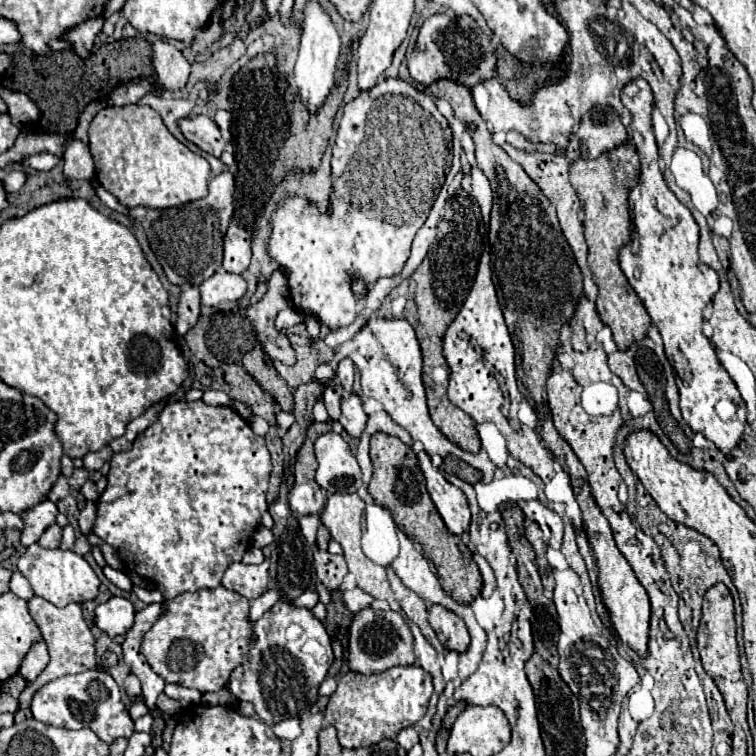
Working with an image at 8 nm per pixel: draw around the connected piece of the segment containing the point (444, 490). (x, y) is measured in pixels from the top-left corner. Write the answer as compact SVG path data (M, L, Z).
M419 452L417 460L427 480L427 490L431 494L431 500L435 502L437 512L441 514L445 526L449 528L451 534L463 534L469 528L469 520L471 520L467 498L457 486L447 482L437 468L433 468L427 452Z

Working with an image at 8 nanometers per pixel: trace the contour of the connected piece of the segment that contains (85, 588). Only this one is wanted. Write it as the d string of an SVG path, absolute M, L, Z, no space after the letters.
M31 544L19 558L17 568L29 580L35 596L45 598L59 608L67 606L69 602L83 604L87 600L95 600L95 596L99 592L97 574L93 572L93 568L87 564L87 560L83 556L79 556L71 550L61 550L61 548L47 550L47 548L41 548L39 544Z

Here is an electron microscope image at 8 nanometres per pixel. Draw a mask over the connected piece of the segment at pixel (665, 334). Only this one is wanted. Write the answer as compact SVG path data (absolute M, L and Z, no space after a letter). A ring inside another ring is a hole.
M633 80L621 90L621 100L625 108L633 114L631 138L641 158L641 180L629 194L629 214L633 220L633 232L637 232L641 242L641 252L639 256L633 256L629 252L629 244L621 248L621 268L637 296L643 300L643 306L647 308L653 324L659 328L659 334L665 342L665 354L675 370L675 382L681 394L683 420L693 432L701 432L727 458L731 458L733 450L743 438L747 408L743 398L739 396L735 382L717 360L711 342L701 330L703 308L717 294L719 276L713 268L699 262L699 226L689 208L683 206L669 190L659 168L657 142L651 126L651 112L655 104L651 86L645 80ZM635 268L639 268L639 271L635 271Z

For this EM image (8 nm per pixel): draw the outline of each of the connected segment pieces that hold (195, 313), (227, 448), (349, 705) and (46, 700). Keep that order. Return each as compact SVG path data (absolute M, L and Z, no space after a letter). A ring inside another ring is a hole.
M191 286L191 288L185 288L183 294L181 294L181 302L179 302L179 318L177 318L177 324L175 324L175 330L179 336L185 336L187 330L197 322L199 318L199 310L201 308L201 302L197 302L197 286Z
M179 400L175 404L165 406L165 410L161 412L161 416L157 418L157 422L153 422L145 432L141 432L131 450L113 454L111 458L111 470L107 474L107 488L103 492L103 496L97 502L97 520L95 520L95 534L111 544L115 550L119 550L119 558L123 562L127 562L127 566L131 566L139 576L143 578L153 578L153 582L157 584L157 588L161 590L165 600L175 598L177 594L183 592L199 592L203 588L217 588L221 584L223 572L227 570L229 564L233 562L241 562L243 554L249 550L249 538L251 532L257 530L259 522L261 522L261 514L267 510L267 502L265 502L265 494L267 494L267 484L269 484L269 474L271 474L271 456L267 452L265 440L261 436L257 436L249 422L243 420L237 412L233 412L233 408L227 406L207 406L201 400L197 402L187 402L187 400Z
M397 666L371 676L347 672L339 680L337 690L329 696L325 720L337 728L343 748L367 748L385 738L395 740L399 730L419 722L427 712L431 694L431 676L419 666Z
M87 670L81 674L67 674L51 680L37 690L31 702L31 712L35 720L41 720L59 728L91 728L103 742L111 744L115 738L129 738L133 734L133 720L121 700L117 682L107 672Z

